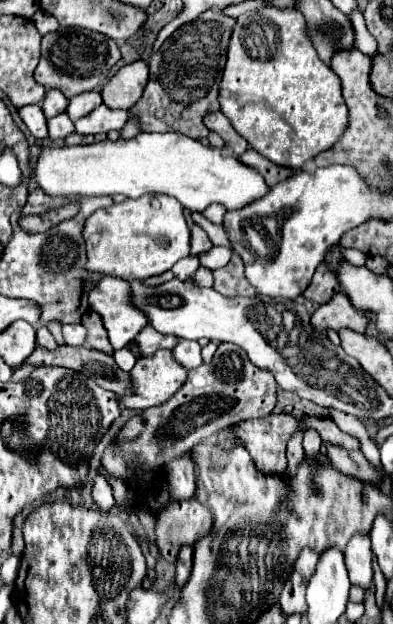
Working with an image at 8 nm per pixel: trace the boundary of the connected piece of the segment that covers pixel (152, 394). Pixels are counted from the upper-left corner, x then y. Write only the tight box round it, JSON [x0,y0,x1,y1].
[120,351,188,409]

